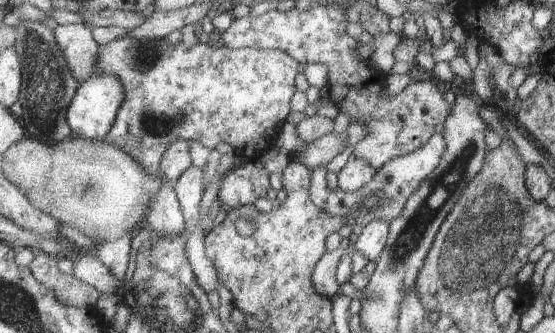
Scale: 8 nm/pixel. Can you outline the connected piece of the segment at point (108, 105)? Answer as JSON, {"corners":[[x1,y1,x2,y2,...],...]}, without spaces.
{"corners":[[92,74,90,78,82,81,68,110,64,112,64,116,69,122,68,128,75,136,104,139,113,129,124,100,125,84,121,79,114,75]]}

